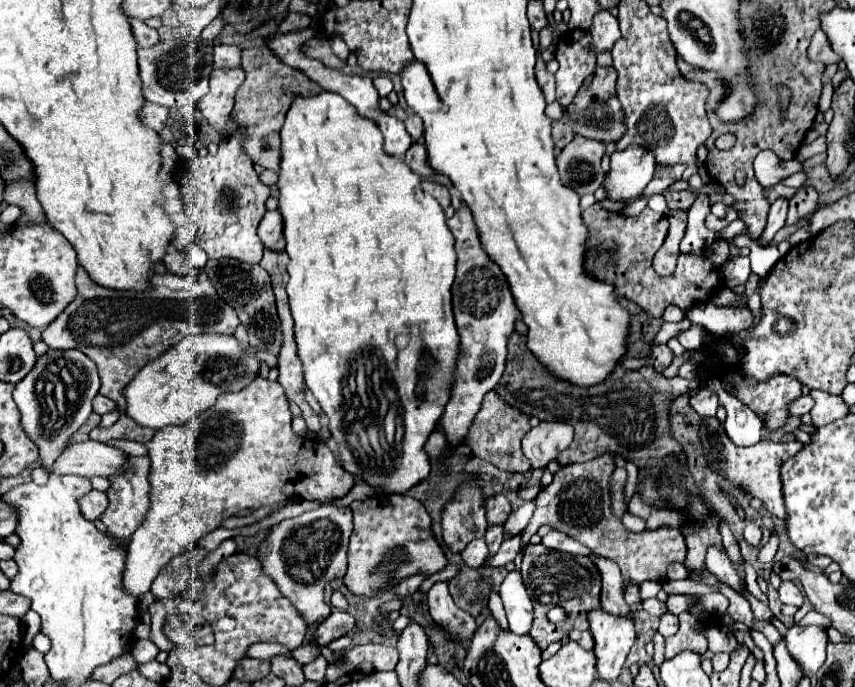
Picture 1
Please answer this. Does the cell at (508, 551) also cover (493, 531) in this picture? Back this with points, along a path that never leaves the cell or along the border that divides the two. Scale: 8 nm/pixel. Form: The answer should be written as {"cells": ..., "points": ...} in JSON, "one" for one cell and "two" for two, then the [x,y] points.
{"cells":"two","points":[[488,559],[493,557],[493,555],[497,551],[499,551],[499,547],[503,544],[504,540]]}

